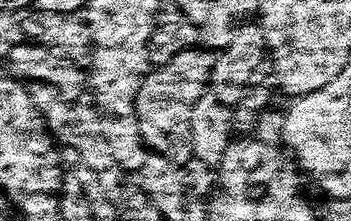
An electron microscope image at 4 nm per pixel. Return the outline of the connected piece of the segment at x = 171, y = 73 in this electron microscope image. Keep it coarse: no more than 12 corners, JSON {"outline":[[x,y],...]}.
{"outline":[[184,51],[142,78],[136,134],[174,165],[193,159],[191,109],[214,56]]}

